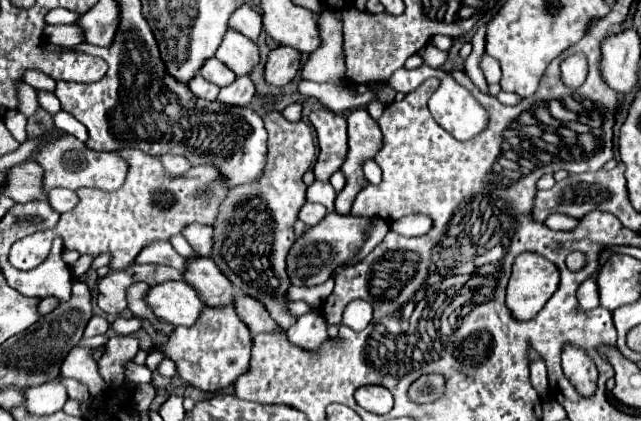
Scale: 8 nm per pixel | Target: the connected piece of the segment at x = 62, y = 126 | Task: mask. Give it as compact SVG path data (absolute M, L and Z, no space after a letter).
M59 111L59 113L51 115L51 119L53 119L53 125L55 125L59 131L71 133L71 135L75 135L75 137L81 139L81 141L87 139L87 129L85 129L77 119L73 119L73 115L67 115L65 111Z

